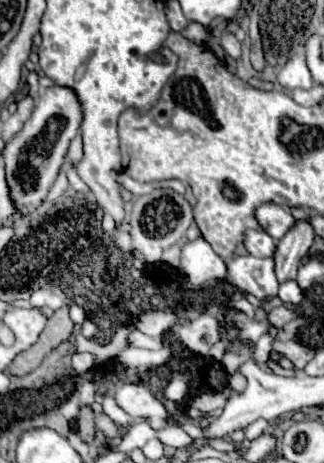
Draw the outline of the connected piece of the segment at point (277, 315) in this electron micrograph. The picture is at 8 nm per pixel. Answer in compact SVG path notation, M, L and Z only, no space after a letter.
M282 306L272 308L272 312L268 314L268 320L270 320L276 328L282 326L282 324L286 324L286 322L292 320L292 318L296 318L296 312L294 312L294 310L288 310L288 308L282 308Z

